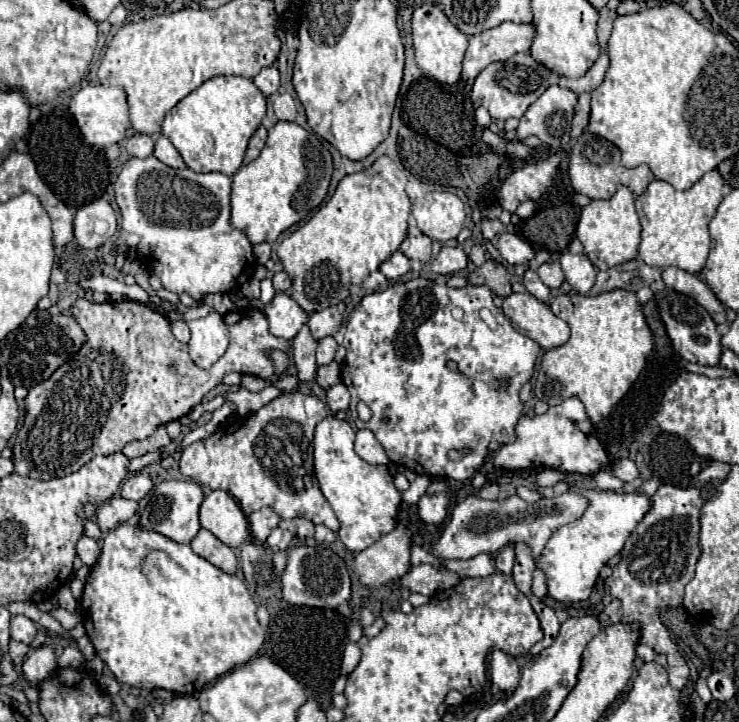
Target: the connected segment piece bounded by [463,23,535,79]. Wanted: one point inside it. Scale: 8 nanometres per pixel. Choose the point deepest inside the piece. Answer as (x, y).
(502, 42)

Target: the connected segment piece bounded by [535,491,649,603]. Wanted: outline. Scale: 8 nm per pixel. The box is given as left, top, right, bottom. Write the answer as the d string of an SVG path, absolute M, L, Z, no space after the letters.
M593 491L589 495L589 509L583 517L567 527L559 527L547 541L543 553L535 559L535 565L545 573L549 595L561 603L585 601L593 591L601 567L623 551L625 541L647 511L649 497L643 493Z

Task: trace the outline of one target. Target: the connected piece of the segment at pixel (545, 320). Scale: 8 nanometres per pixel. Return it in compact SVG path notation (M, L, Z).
M513 293L505 297L503 313L519 333L531 337L545 351L561 347L569 339L569 327L565 321L555 317L549 305L537 301L529 293Z

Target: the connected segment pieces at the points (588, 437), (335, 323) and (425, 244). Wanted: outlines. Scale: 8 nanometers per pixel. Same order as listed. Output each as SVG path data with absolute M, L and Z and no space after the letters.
M577 397L563 401L557 407L549 407L545 415L527 417L523 415L517 423L517 439L509 445L503 445L495 453L495 465L503 469L527 469L527 467L553 467L571 473L597 473L601 467L609 463L609 457L599 443L591 421L585 417L585 407Z
M337 303L329 309L317 311L311 319L309 319L309 331L313 335L313 339L323 339L327 335L335 335L337 329L343 325L343 311L345 311L345 303Z
M411 225L405 241L401 243L401 251L403 251L409 259L429 261L429 259L431 259L431 243L433 243L433 241L431 241L425 233L421 233L415 225Z

